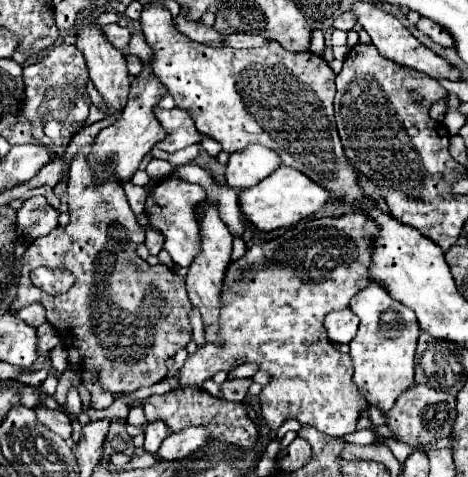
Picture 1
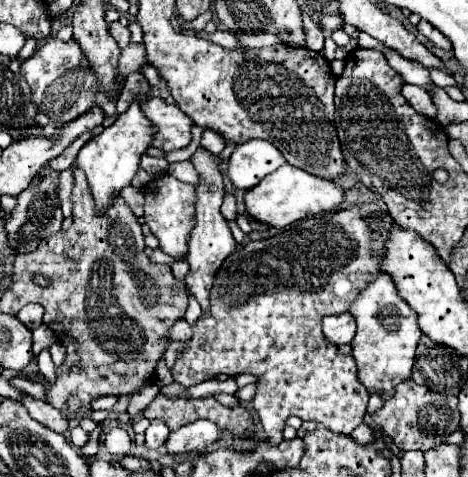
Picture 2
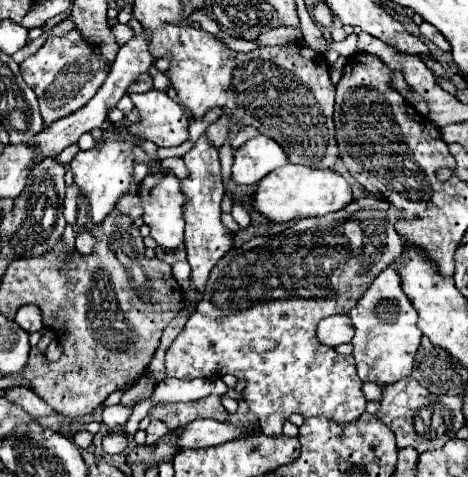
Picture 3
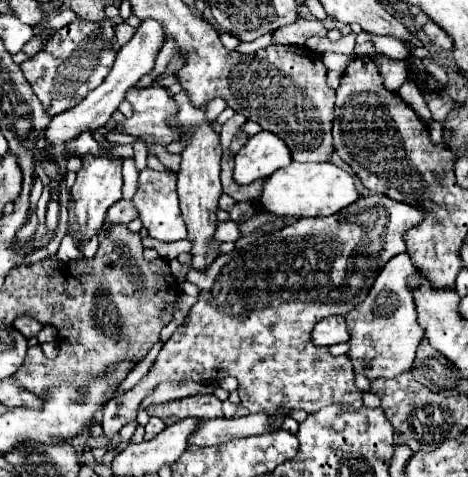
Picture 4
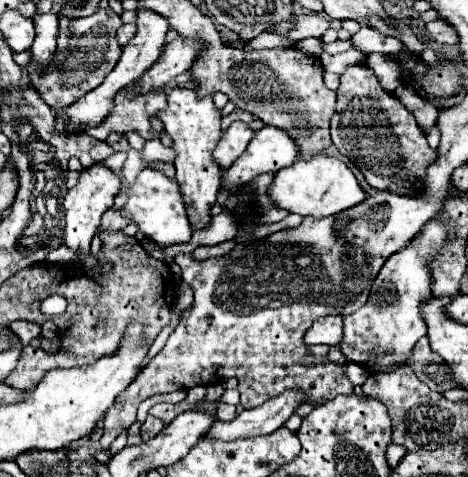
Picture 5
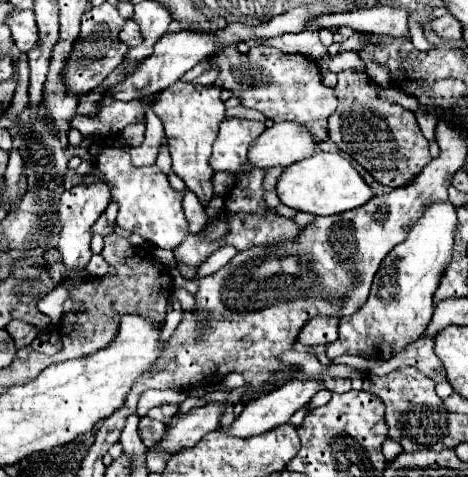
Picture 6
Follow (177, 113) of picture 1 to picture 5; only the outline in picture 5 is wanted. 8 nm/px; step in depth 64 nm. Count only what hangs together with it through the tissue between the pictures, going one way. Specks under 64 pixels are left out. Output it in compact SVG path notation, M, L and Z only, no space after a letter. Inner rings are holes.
M148 92L148 96L116 96L116 106L112 114L96 128L84 128L86 134L90 134L96 140L106 140L108 134L118 132L118 134L128 134L128 132L138 132L144 140L156 138L156 132L152 130L150 118L156 116L156 112L164 110L164 92Z

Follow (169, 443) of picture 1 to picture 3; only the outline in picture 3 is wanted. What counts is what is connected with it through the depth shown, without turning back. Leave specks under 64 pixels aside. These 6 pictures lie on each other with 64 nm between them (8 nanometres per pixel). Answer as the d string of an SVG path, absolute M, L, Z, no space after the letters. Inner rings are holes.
M200 418L190 422L186 428L180 430L180 448L208 448L208 446L218 446L228 440L234 440L242 434L240 426L234 424L224 424L212 418Z

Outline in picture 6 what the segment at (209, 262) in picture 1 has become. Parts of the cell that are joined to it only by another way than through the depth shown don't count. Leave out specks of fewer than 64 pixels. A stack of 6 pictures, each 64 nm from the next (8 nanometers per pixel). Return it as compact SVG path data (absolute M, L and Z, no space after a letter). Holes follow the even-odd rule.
M176 82L164 92L160 92L158 100L152 106L154 114L162 120L166 138L170 142L168 148L170 148L174 172L184 180L186 188L198 196L204 208L214 196L214 190L212 190L214 170L208 164L208 160L210 160L210 152L216 140L220 120L224 120L224 112L226 112L224 102L220 100L220 92L222 88L218 86L194 86L194 84Z

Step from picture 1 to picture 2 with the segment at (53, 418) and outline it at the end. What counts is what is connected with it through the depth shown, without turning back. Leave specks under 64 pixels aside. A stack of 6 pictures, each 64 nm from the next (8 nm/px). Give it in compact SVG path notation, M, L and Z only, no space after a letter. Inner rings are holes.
M24 394L22 404L28 408L30 416L32 416L34 420L38 420L42 426L46 426L46 428L50 428L50 430L54 430L54 432L66 434L66 430L68 430L68 418L66 418L62 412L58 412L58 410L52 408L50 404L46 404L46 402L42 402L42 400L36 400L36 398L28 396L28 394Z

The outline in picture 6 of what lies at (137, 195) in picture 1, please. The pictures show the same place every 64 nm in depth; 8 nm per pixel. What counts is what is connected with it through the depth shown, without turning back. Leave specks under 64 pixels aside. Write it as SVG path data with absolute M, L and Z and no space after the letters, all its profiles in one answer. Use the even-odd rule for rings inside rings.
M102 214L100 218L98 218L98 222L92 226L92 234L100 234L100 236L108 236L110 232L114 232L114 224L110 224L108 222L108 218L106 218L106 214Z

